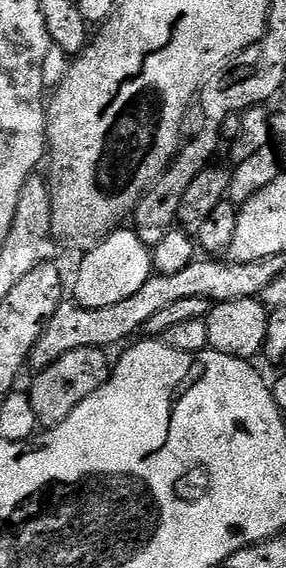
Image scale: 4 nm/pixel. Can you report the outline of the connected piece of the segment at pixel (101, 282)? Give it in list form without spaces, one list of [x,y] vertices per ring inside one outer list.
[[[120,228],[105,240],[101,240],[93,249],[86,251],[79,262],[79,271],[75,274],[74,301],[85,308],[109,308],[109,304],[118,304],[133,296],[149,280],[153,273],[151,251],[135,235],[134,229]]]

